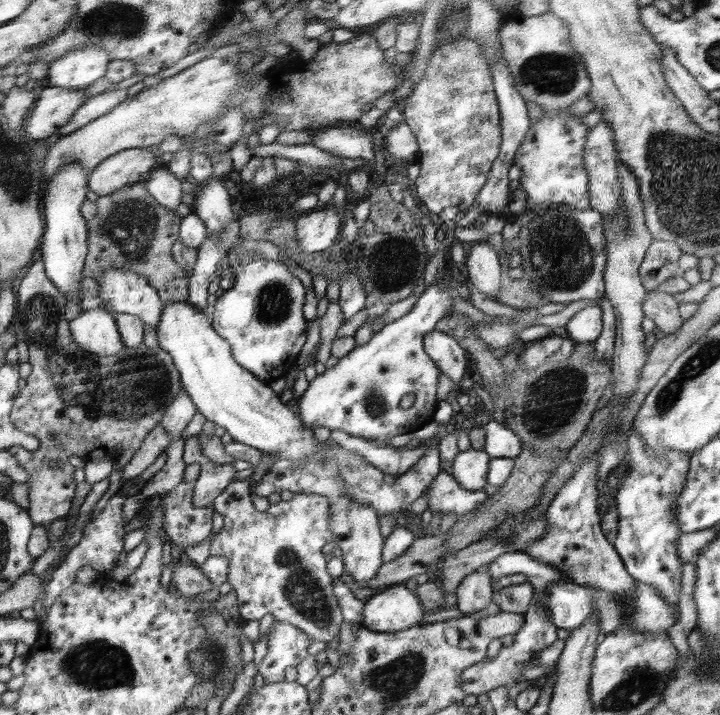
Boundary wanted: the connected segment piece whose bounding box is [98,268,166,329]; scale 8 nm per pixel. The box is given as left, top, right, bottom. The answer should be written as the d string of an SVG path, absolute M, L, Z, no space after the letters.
M109 268L103 272L98 284L100 298L104 300L104 304L109 304L114 312L137 316L144 324L158 329L161 314L166 304L159 297L159 291L155 288L150 288L147 278L135 272L130 273L129 270Z

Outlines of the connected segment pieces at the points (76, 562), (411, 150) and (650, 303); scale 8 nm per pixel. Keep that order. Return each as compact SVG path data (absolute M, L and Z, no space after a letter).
M121 493L112 495L108 500L104 508L101 509L100 514L96 514L88 521L83 527L83 537L78 544L69 550L69 554L65 557L65 560L61 562L57 569L52 571L52 580L47 584L46 597L42 600L44 614L40 617L36 616L34 622L41 624L41 620L44 615L48 614L49 606L51 603L56 602L68 588L76 584L76 574L82 566L91 566L94 570L98 571L98 574L106 575L106 571L110 569L110 566L116 563L120 552L124 550L124 518L122 518L122 506L124 506L126 498Z
M404 120L384 137L384 151L390 153L396 162L401 160L411 162L418 154L418 140Z
M652 292L646 295L644 310L648 318L655 322L658 330L662 330L665 334L672 334L685 321L680 316L680 307L676 297L666 292Z

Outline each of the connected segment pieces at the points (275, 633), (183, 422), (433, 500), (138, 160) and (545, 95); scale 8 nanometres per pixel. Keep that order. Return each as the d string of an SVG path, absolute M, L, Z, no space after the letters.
M274 621L268 634L268 652L260 662L258 672L264 677L265 684L278 683L285 681L284 672L288 666L298 666L308 655L311 638L296 626Z
M182 389L172 402L165 408L162 421L160 424L169 432L171 441L174 439L183 439L182 431L194 414L197 406L192 402L188 393Z
M441 471L441 474L431 482L422 499L428 504L426 508L432 512L441 512L444 515L451 512L459 519L479 509L489 496L484 489L466 490L456 482L454 476L447 471Z
M132 148L124 150L103 161L89 174L89 190L100 197L124 189L138 182L144 183L158 166L158 160L151 151Z
M552 11L540 16L520 16L502 22L499 28L499 42L502 59L508 64L508 70L515 78L524 102L534 102L544 112L568 109L576 100L591 93L591 78L583 58L572 46L571 32L567 22Z

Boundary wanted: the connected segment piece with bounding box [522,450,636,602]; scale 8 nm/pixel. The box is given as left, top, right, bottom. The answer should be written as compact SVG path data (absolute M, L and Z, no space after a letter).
M599 451L589 456L581 465L575 470L572 478L562 486L556 498L550 503L550 506L545 510L547 525L545 526L545 533L538 539L536 544L530 544L528 547L522 547L522 553L526 553L530 559L542 563L542 565L558 566L562 573L566 573L570 577L570 582L578 585L596 587L602 589L606 593L612 593L618 601L627 602L632 595L634 595L634 578L627 572L627 566L620 559L619 552L612 547L608 542L602 529L600 528L601 519L598 515L598 482L597 482L597 460L599 459Z

